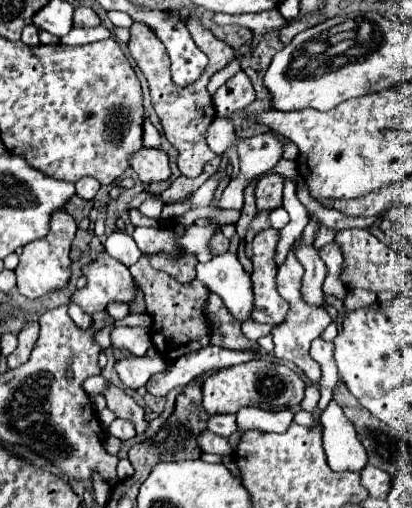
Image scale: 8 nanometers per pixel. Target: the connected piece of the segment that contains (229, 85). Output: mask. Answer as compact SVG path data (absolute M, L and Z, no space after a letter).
M242 71L232 75L222 85L222 89L218 89L216 101L218 101L216 109L218 109L220 117L230 115L230 113L240 113L246 105L250 105L254 101L254 89L252 89L248 75Z

